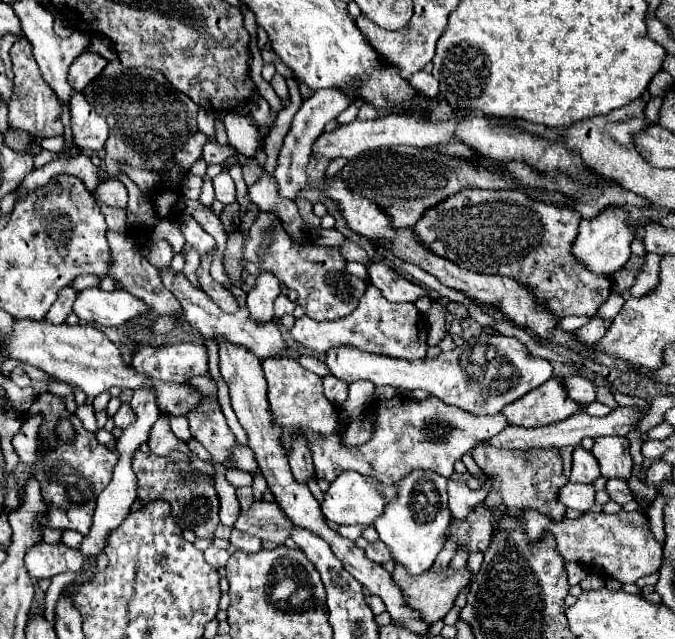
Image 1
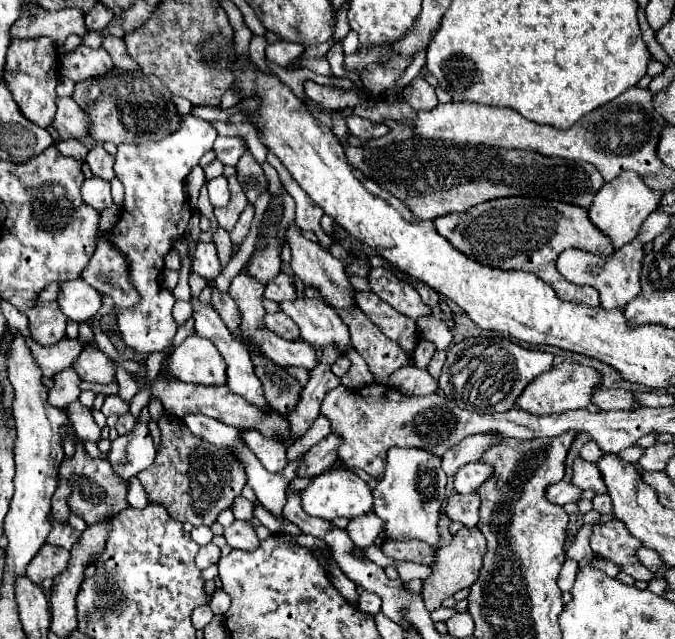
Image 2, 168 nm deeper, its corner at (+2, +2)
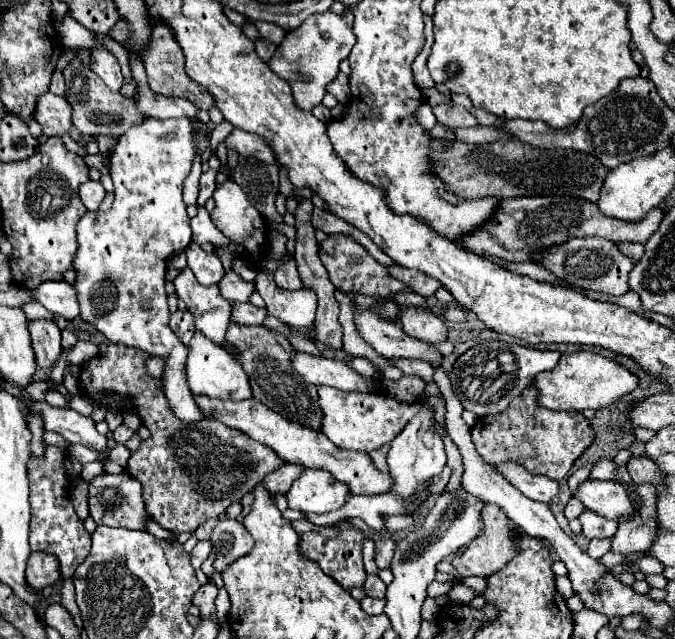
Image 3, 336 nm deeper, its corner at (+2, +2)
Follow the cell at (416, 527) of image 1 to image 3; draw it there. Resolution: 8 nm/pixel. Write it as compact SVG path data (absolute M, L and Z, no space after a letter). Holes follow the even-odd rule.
M423 401L421 411L405 425L405 429L391 441L391 449L387 453L387 463L389 463L389 473L395 479L393 493L395 495L413 495L415 491L421 493L421 505L427 499L427 481L435 475L439 475L445 467L445 449L439 433L435 431L435 409L427 401Z

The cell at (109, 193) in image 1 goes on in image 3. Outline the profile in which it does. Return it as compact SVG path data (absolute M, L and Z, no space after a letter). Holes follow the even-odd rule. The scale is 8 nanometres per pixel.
M87 181L79 187L79 197L81 197L83 205L87 207L87 211L97 211L99 203L105 197L105 189L103 189L101 181Z

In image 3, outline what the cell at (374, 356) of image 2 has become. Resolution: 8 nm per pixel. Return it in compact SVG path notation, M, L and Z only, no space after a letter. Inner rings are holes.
M393 361L405 375L417 375L425 383L433 383L433 373L435 369L423 361Z

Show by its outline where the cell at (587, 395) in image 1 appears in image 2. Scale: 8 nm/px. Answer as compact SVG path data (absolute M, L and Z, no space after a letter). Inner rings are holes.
M603 385L595 387L595 391L591 393L591 403L601 407L603 411L637 407L637 403L633 399L633 393L629 389L607 389Z

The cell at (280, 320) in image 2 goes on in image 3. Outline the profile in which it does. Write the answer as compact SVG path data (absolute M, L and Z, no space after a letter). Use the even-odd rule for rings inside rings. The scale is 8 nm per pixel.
M231 303L231 323L239 325L261 325L267 311L255 307L253 303Z

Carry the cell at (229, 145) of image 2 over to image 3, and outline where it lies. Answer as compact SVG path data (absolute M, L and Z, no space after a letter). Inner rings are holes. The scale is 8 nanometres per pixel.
M235 129L225 139L225 145L237 149L241 155L249 155L249 157L255 157L255 159L265 161L265 163L275 163L273 149L265 143L263 137L259 137L255 133L247 133L243 129Z

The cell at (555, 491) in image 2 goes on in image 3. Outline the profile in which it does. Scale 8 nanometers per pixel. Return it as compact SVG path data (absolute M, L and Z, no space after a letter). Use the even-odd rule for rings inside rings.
M505 461L495 465L497 473L503 475L517 491L521 491L525 497L533 501L549 503L557 495L557 481L551 481L543 475L531 475L525 467L517 465L515 461Z

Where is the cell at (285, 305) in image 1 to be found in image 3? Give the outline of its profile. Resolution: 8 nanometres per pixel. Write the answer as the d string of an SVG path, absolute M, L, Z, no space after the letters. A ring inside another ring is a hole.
M285 259L283 263L279 263L279 267L275 269L275 283L281 289L301 289L303 283L299 281L299 273L295 269L295 259Z

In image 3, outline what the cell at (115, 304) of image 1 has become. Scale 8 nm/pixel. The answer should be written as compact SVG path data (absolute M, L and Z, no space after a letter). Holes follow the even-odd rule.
M45 281L35 289L29 289L31 297L39 301L45 309L65 319L75 319L79 315L79 303L75 301L75 291L71 283L65 281Z

